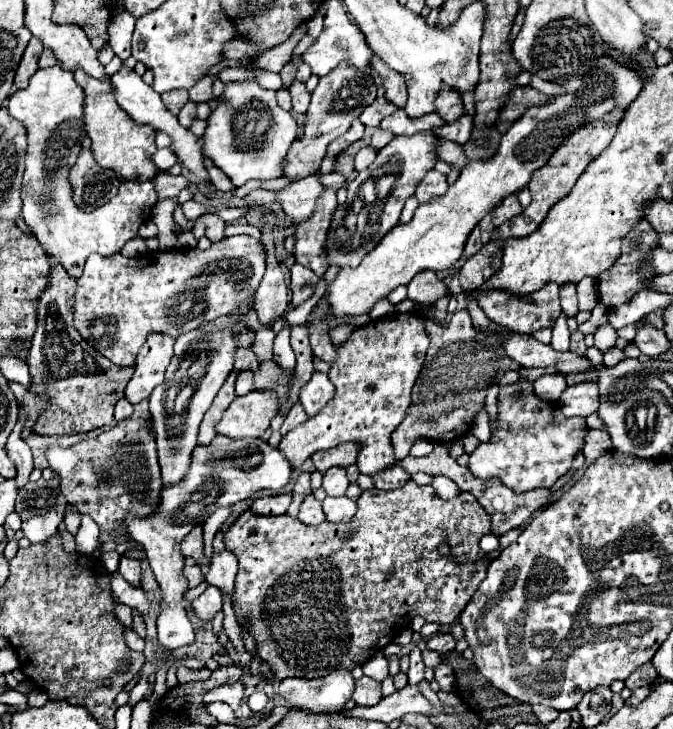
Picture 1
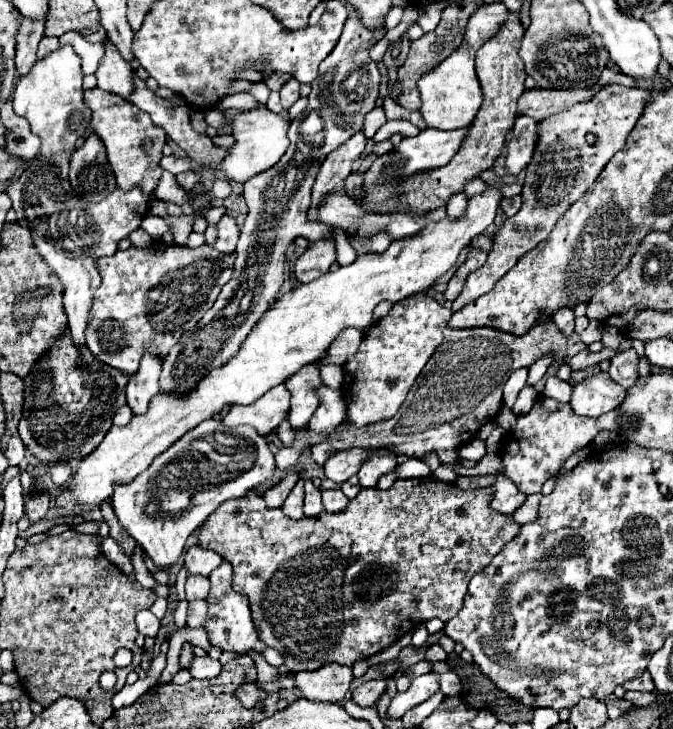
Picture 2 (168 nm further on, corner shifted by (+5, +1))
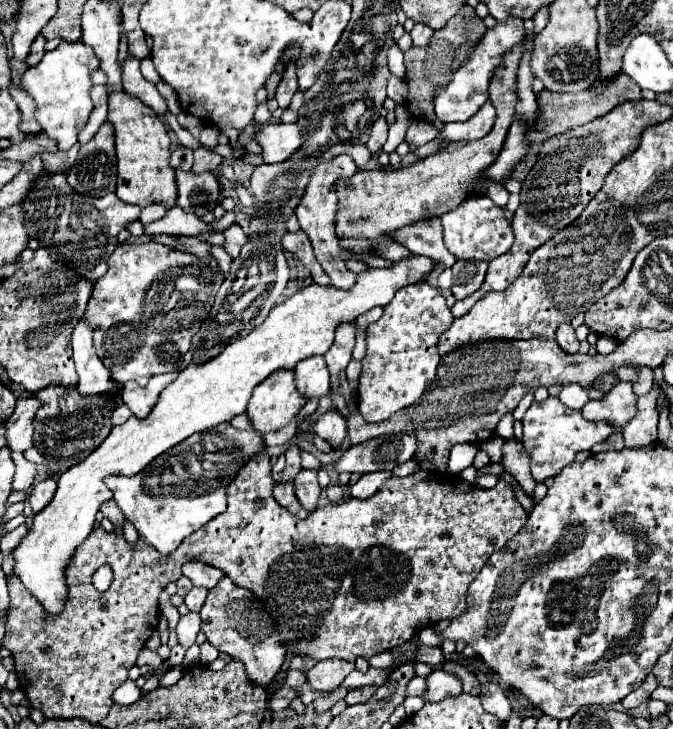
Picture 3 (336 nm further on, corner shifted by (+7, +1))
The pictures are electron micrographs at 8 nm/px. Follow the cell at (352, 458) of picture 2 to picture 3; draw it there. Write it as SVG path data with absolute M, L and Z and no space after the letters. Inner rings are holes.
M385 434L371 438L363 444L351 446L343 452L341 460L335 464L337 472L391 472L395 464L409 462L415 456L417 438L413 434Z

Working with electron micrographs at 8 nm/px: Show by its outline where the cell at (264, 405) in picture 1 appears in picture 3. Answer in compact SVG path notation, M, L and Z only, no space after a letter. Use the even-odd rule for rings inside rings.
M281 368L263 380L251 400L247 414L259 432L275 432L287 426L305 406L305 396L297 390L295 372Z

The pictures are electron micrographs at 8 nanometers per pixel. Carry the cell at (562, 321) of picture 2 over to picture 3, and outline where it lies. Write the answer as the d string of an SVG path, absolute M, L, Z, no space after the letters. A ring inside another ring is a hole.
M569 322L561 324L561 328L557 328L555 340L557 340L557 344L559 344L567 354L577 354L577 350L579 350L579 340L577 340L577 336L575 336L575 328L573 328Z

